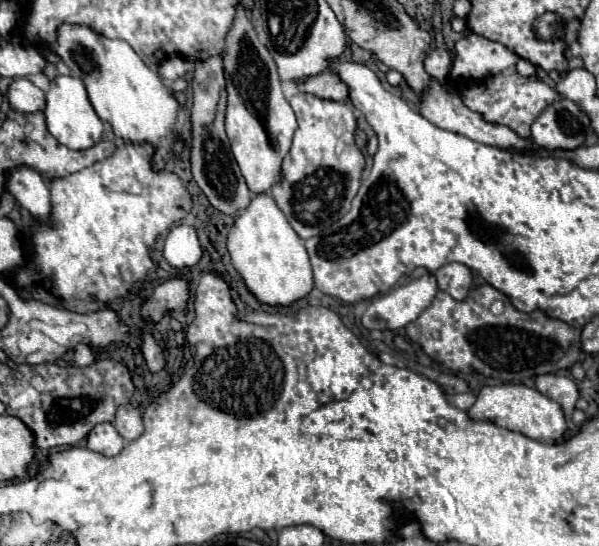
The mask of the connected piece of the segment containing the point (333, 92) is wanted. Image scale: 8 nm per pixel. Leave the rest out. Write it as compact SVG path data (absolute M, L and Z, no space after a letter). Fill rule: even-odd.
M323 71L315 77L309 77L305 83L299 85L301 91L311 93L319 99L327 99L327 101L347 101L347 85L343 85L343 81L339 81L339 77L335 77L333 71Z

